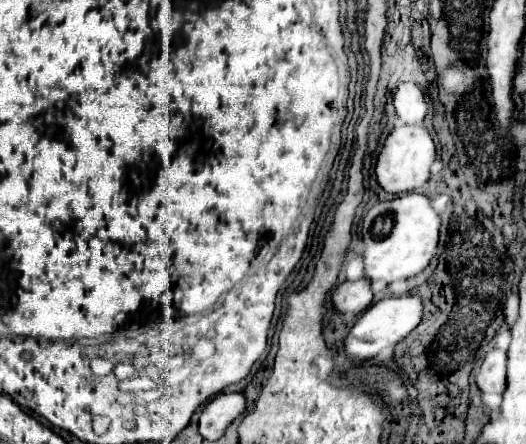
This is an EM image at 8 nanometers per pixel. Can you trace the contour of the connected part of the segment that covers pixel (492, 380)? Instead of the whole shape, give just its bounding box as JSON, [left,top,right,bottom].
[476,349,506,395]

